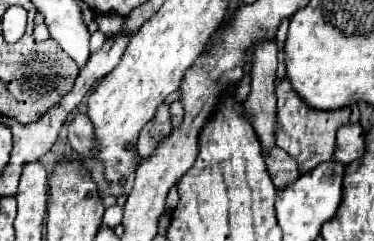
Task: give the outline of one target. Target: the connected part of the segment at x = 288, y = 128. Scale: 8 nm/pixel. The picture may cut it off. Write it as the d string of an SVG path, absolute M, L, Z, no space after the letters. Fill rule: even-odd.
M288 81L276 83L276 95L278 95L278 127L276 127L276 145L284 149L292 159L298 163L300 173L308 173L322 161L334 159L336 149L336 131L350 121L350 109L338 109L336 113L316 113L314 109L308 109L296 93L292 93L292 85Z

